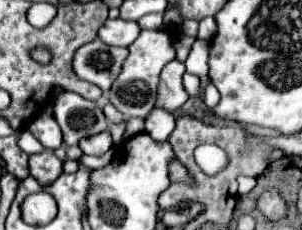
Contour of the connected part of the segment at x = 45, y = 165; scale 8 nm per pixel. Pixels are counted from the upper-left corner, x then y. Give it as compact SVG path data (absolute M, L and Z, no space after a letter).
M40 152L30 156L30 174L38 180L42 188L50 186L62 174L64 162L54 156L54 152Z

